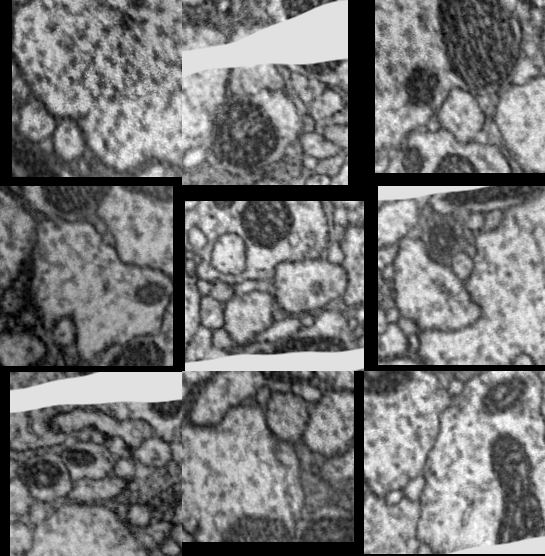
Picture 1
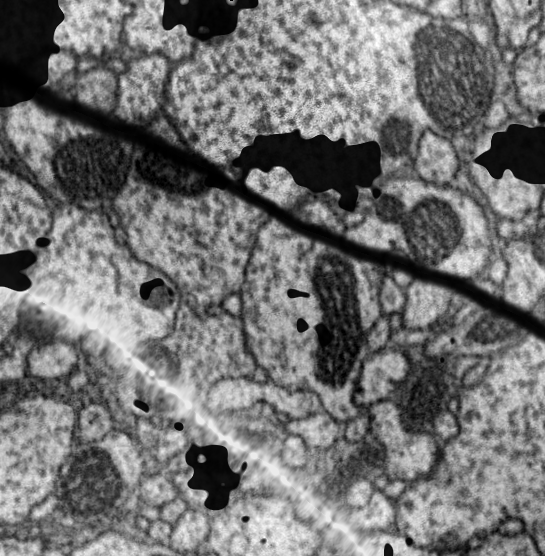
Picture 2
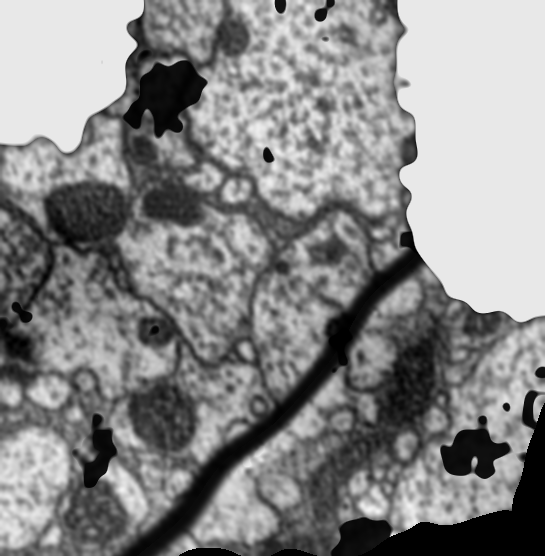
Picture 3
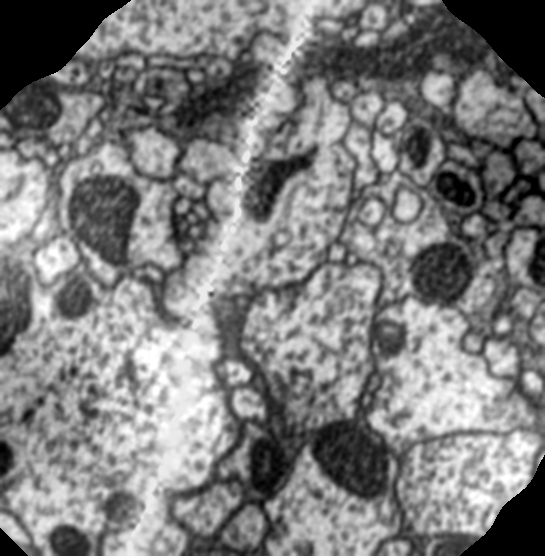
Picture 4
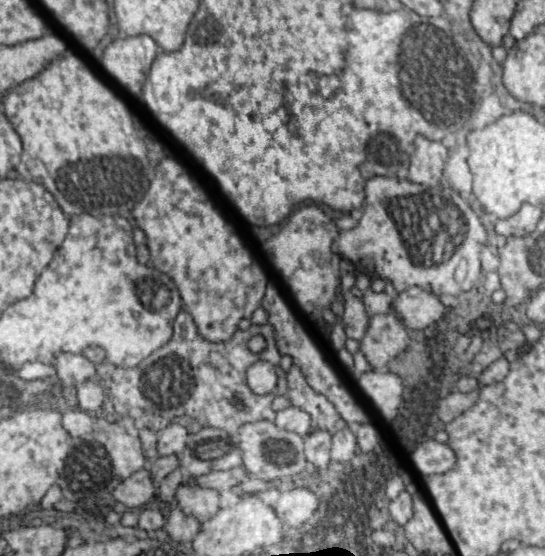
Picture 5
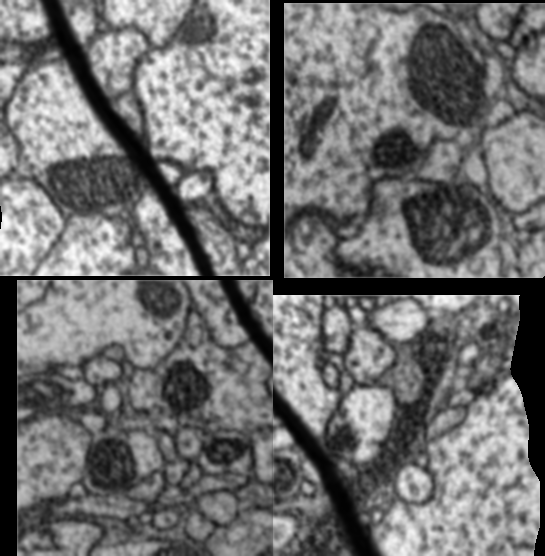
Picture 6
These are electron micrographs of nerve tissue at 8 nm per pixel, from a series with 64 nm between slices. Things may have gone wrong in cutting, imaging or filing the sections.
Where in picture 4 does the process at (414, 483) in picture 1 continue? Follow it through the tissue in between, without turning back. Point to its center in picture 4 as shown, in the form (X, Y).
(337, 253)

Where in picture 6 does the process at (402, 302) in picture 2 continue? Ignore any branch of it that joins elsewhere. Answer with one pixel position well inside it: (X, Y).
(337, 327)

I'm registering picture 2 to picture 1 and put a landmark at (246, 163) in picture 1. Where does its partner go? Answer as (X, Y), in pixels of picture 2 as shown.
(90, 518)

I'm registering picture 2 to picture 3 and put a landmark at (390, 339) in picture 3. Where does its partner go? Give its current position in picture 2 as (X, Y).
(407, 349)

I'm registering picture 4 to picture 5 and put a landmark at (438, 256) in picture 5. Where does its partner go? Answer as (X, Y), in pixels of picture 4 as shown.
(116, 184)

